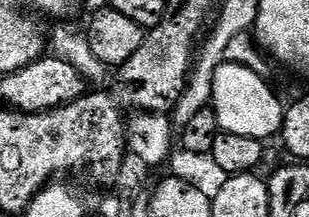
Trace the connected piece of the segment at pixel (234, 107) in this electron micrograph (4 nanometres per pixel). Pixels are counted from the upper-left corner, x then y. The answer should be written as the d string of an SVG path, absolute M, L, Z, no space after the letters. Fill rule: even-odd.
M224 62L220 65L216 73L213 74L212 98L210 107L214 108L217 114L220 132L229 134L241 134L245 138L257 138L264 142L270 142L271 139L278 137L283 131L283 114L285 111L284 101L279 101L279 96L270 88L268 77L261 74L253 74L245 66L228 64Z

